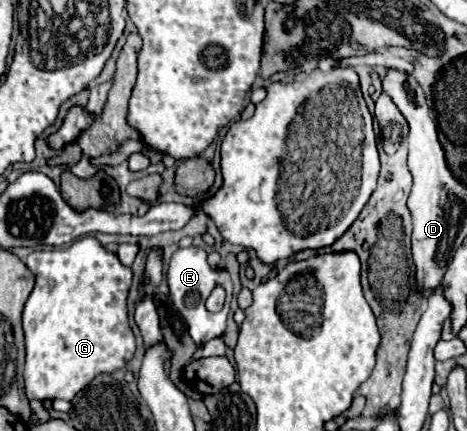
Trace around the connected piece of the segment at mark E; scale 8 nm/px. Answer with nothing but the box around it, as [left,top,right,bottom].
[167,246,233,346]

